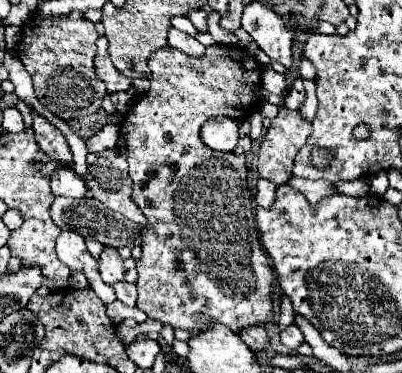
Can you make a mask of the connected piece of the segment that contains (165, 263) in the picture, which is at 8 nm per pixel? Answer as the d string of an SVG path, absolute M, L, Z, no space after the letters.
M212 44L200 58L176 48L160 48L150 56L148 68L152 70L150 90L138 94L122 116L116 146L128 162L128 174L134 184L132 200L148 220L148 228L142 230L142 258L136 266L136 306L150 318L170 324L174 336L184 342L214 324L224 324L234 332L250 326L268 326L274 320L274 270L256 226L246 156L216 152L200 138L200 128L208 118L226 116L244 120L256 110L262 98L262 64L240 48L228 50L224 44Z

